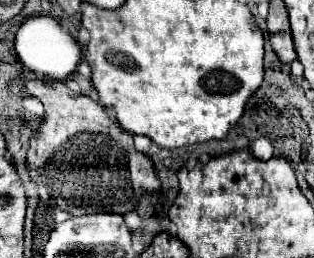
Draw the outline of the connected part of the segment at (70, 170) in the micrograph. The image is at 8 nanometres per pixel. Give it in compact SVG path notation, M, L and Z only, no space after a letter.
M33 79L25 89L45 105L45 121L31 137L27 169L31 181L53 195L59 209L71 215L99 211L121 215L133 211L145 191L161 191L151 159L135 149L133 135L121 129L97 101L73 93L61 81Z

